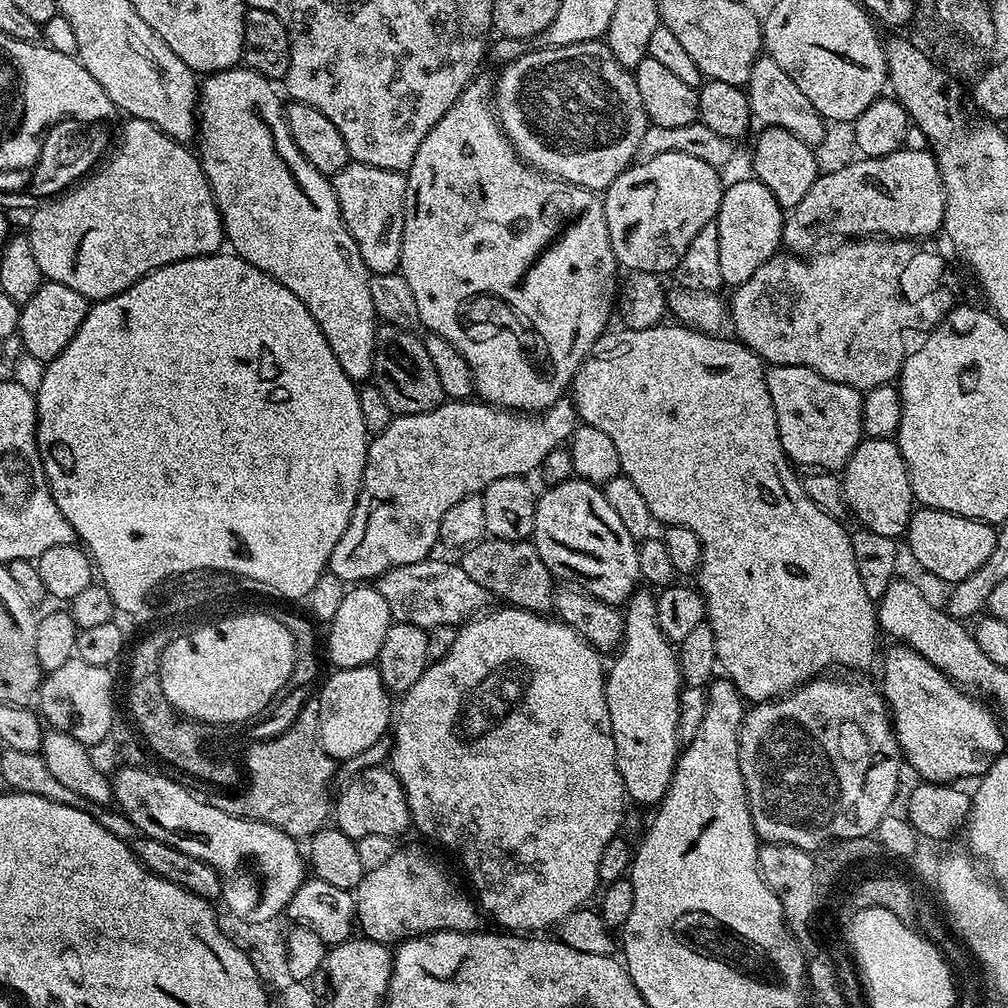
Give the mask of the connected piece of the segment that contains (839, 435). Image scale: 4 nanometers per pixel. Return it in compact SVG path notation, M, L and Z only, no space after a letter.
M774 364L767 369L766 386L770 390L770 402L774 402L782 450L789 461L825 473L843 469L864 436L861 389L830 382L830 378L822 378L822 374L806 366L785 364Z

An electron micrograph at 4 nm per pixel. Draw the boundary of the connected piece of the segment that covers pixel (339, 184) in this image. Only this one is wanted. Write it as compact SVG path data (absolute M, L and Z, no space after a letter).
M349 162L331 177L340 213L366 262L369 273L395 273L400 267L404 233L404 199L408 182L403 172L391 172L369 164Z

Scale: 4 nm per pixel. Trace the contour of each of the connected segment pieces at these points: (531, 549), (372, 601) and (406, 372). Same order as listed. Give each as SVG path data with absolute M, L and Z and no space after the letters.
M485 538L471 546L463 549L464 557L458 560L460 568L466 570L466 575L474 578L478 586L487 590L489 597L500 599L500 602L507 602L513 608L524 608L527 612L538 612L548 614L554 608L554 577L552 571L538 558L538 550L532 545L531 539L527 540L497 540Z
M349 587L342 598L342 606L338 606L338 614L334 614L327 625L328 656L333 660L333 665L336 668L357 668L363 664L372 664L382 650L382 642L386 642L386 630L390 630L392 623L390 606L377 588Z
M381 323L376 330L376 353L371 379L393 413L406 416L434 410L446 400L442 382L438 382L438 373L434 371L434 362L430 362L430 354L423 339L416 335L415 331L393 324Z

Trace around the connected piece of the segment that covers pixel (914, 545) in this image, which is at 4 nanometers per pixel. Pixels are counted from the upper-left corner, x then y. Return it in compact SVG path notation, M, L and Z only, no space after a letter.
M923 506L913 511L906 533L906 545L913 552L917 565L953 586L959 585L962 578L974 574L974 570L990 558L995 541L996 528L993 525Z

